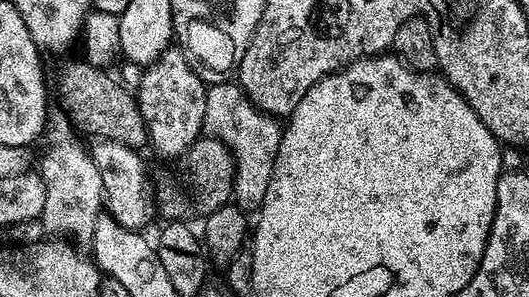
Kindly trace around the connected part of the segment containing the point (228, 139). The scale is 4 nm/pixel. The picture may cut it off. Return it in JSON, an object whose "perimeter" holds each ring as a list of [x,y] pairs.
{"perimeter":[[[224,79],[214,82],[205,95],[203,133],[209,137],[216,137],[235,154],[234,200],[248,210],[258,210],[265,199],[269,179],[273,179],[273,167],[277,163],[277,151],[281,147],[283,125],[280,118],[271,117],[265,111],[261,111],[245,95],[238,83]]]}

